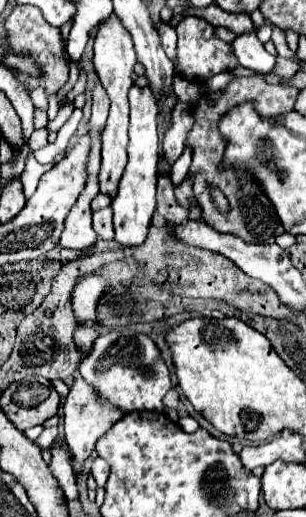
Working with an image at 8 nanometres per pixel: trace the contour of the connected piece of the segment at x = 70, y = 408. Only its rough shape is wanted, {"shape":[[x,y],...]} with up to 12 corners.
{"shape":[[76,369],[64,401],[74,475],[126,413]]}

